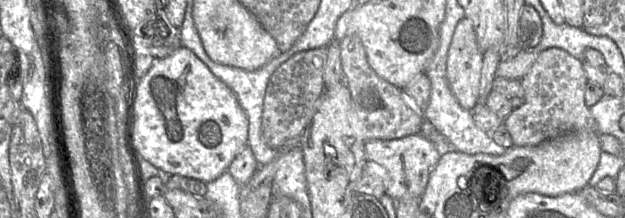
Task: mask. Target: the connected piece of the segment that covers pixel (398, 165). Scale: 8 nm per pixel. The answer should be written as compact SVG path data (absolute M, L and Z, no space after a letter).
M422 134L408 135L398 139L370 139L365 142L367 161L375 161L386 173L386 194L394 202L403 198L421 198L429 176L441 154L433 142Z

